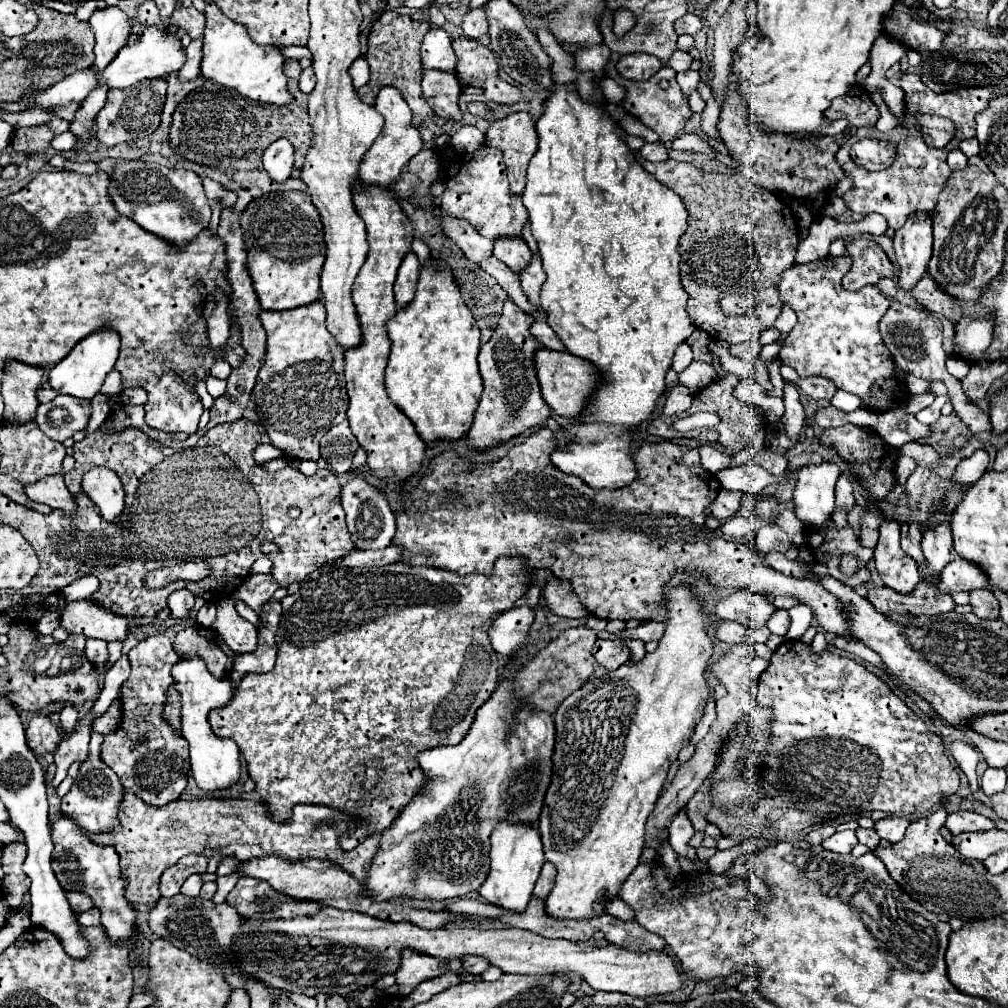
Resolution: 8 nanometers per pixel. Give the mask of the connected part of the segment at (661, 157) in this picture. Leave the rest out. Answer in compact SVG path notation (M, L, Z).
M652 142L652 144L644 144L644 148L640 150L640 156L650 162L664 162L668 160L668 150L662 142Z

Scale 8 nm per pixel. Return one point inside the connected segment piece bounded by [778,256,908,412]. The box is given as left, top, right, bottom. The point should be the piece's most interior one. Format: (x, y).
(857, 360)

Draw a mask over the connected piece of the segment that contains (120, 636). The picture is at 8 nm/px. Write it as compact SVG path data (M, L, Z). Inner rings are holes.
M76 600L68 602L62 612L62 626L70 634L84 634L88 638L100 638L106 642L124 640L128 634L126 618L104 610L98 602Z

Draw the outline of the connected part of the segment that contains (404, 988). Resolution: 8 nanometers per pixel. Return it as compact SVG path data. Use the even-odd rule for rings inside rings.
M404 948L400 952L400 966L398 966L396 974L394 974L396 982L400 986L398 994L400 996L410 994L420 982L424 982L428 978L434 978L434 976L440 976L444 972L444 968L460 972L464 966L462 966L460 958L442 960L442 958L434 958L434 956L420 954L416 950Z

